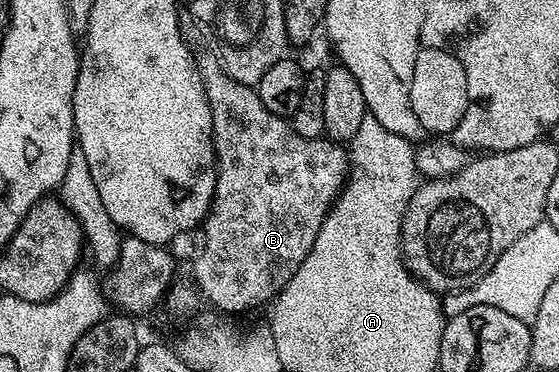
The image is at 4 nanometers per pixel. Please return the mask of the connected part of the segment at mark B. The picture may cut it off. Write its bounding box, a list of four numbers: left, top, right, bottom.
[193,57,349,316]

